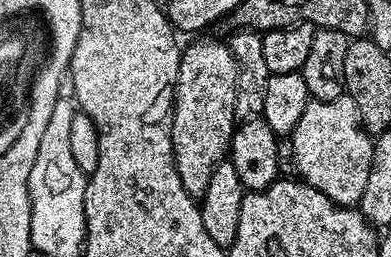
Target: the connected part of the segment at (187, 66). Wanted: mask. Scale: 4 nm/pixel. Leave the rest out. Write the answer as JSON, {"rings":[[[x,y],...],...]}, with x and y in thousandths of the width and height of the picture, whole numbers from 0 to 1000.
{"rings":[[[494,152],[481,179],[478,171],[463,195],[463,241],[458,245],[458,292],[453,296],[453,358],[442,381],[442,599],[448,603],[448,650],[458,665],[458,696],[468,696],[468,728],[478,743],[478,759],[488,759],[499,774],[512,774],[529,743],[529,720],[540,712],[540,681],[550,665],[550,650],[565,638],[588,607],[588,564],[601,506],[601,354],[606,350],[606,237],[596,222],[583,171],[568,160],[504,160],[514,152]]]}

